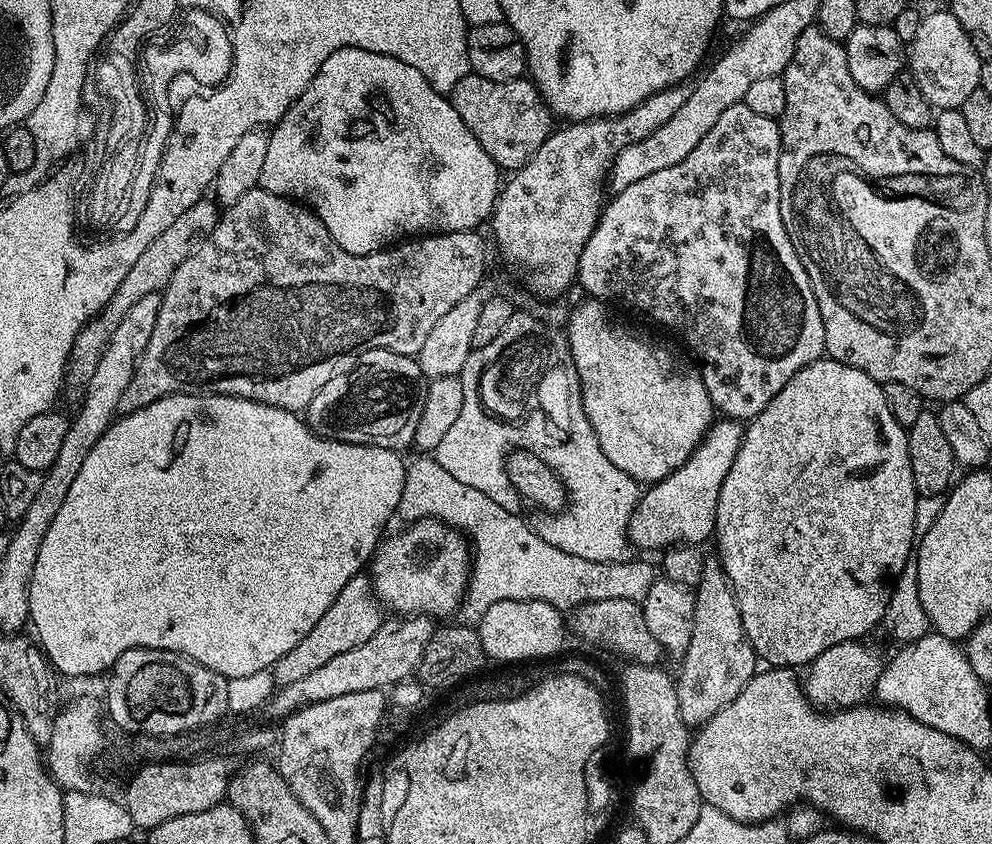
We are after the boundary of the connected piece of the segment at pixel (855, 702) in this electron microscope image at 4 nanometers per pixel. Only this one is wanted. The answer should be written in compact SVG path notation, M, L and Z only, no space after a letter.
M847 640L846 642L842 642L838 646L830 646L830 650L822 650L822 654L818 654L818 658L813 660L811 664L807 665L806 671L808 672L805 676L802 676L802 687L804 689L804 695L807 696L809 702L813 704L817 709L820 710L843 710L845 708L854 708L865 703L864 700L867 696L871 697L876 690L876 683L878 682L878 678L880 677L880 670L882 667L882 659L880 660L880 656L875 652L874 649L871 648L870 645L864 644L868 642L861 642L860 640Z

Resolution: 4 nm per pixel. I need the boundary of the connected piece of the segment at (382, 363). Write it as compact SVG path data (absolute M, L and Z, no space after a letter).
M388 348L366 350L356 360L356 367L351 372L330 378L318 394L308 404L306 423L317 436L325 440L337 440L353 446L369 448L411 449L416 439L416 427L422 414L426 377L420 369L419 359L391 352Z

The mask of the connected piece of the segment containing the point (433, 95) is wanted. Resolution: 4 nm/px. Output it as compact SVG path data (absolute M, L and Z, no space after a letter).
M361 48L334 50L334 54L330 54L330 58L326 58L326 62L322 62L322 70L318 70L318 74L314 74L310 86L306 86L304 93L292 103L290 110L286 110L283 118L271 129L268 141L270 142L270 147L266 150L266 162L262 166L259 187L270 190L270 194L286 196L289 200L295 200L303 204L304 207L311 208L313 214L326 226L326 230L330 230L330 238L334 238L334 242L338 242L338 246L342 246L343 249L355 256L365 256L371 252L383 252L385 248L395 245L401 238L419 238L421 236L435 236L445 232L470 232L479 229L481 227L479 224L483 220L485 223L491 217L492 210L496 207L496 197L499 196L502 187L502 169L494 162L494 158L490 158L490 154L486 154L486 150L482 150L478 138L474 138L474 134L470 134L466 122L462 122L462 118L458 118L458 110L454 110L451 99L445 93L436 90L435 86L427 81L413 66L407 65L393 56L378 54L377 52L369 53Z

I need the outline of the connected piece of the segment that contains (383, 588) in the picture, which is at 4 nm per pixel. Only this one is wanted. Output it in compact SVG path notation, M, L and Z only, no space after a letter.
M417 520L401 532L381 539L370 561L370 579L376 599L400 616L448 616L459 609L472 574L469 541L457 528L440 520Z

